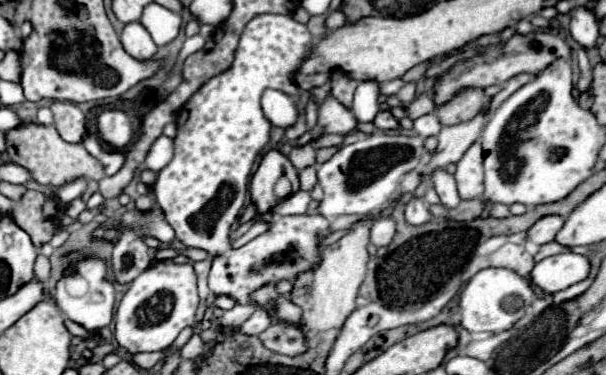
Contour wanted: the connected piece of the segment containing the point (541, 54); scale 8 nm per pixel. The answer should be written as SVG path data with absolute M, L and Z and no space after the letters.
M537 31L533 35L515 33L503 49L489 47L485 51L485 55L465 59L465 61L459 61L457 65L453 65L451 73L443 75L441 81L435 85L433 101L437 105L441 105L441 103L449 101L463 87L489 87L489 85L505 83L505 81L509 81L511 77L515 77L519 73L533 73L533 75L541 73L543 69L547 69L547 65L551 65L551 61L557 61L557 59L571 59L569 45L561 37L557 37L549 31Z

